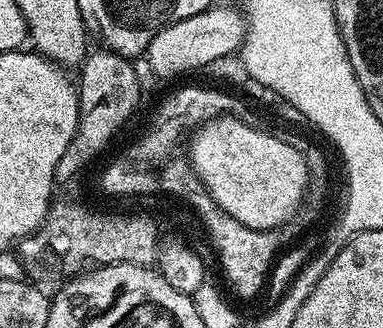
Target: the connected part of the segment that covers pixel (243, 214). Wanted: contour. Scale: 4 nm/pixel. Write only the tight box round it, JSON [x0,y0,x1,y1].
[187,116,307,230]

